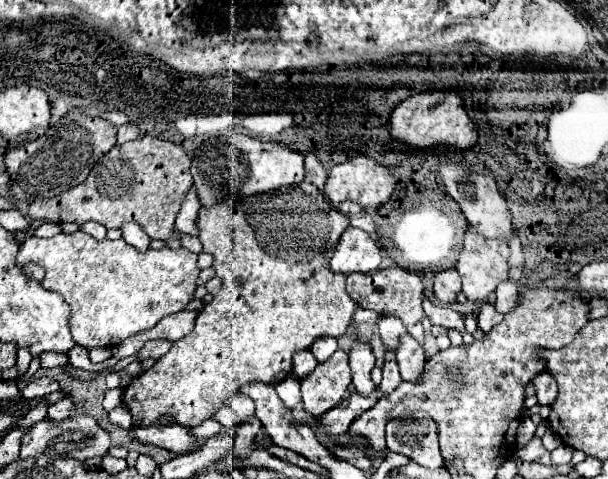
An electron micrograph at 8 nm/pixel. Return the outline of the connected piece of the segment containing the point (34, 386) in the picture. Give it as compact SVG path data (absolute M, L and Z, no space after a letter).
M37 378L37 380L31 380L21 394L25 400L31 400L31 398L43 398L57 390L61 390L61 386L53 378Z

